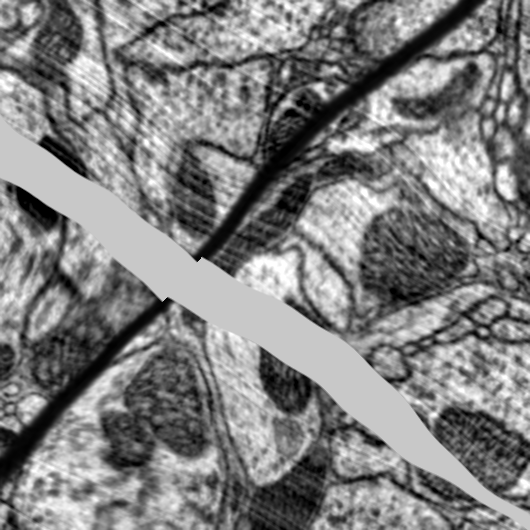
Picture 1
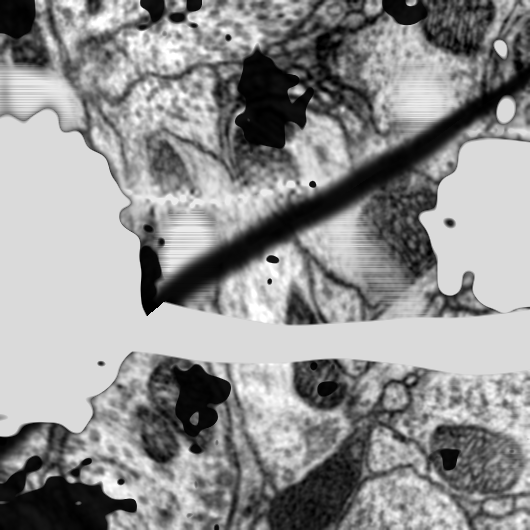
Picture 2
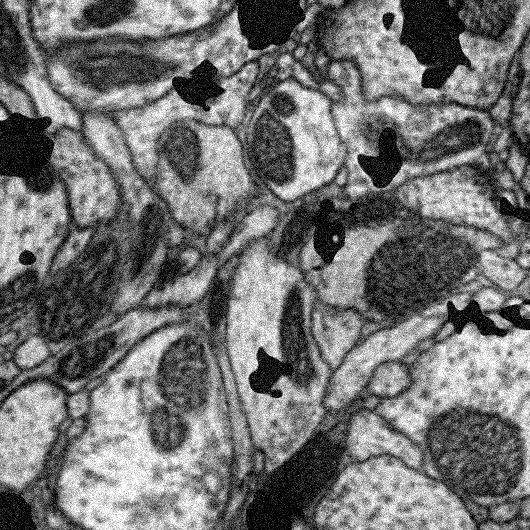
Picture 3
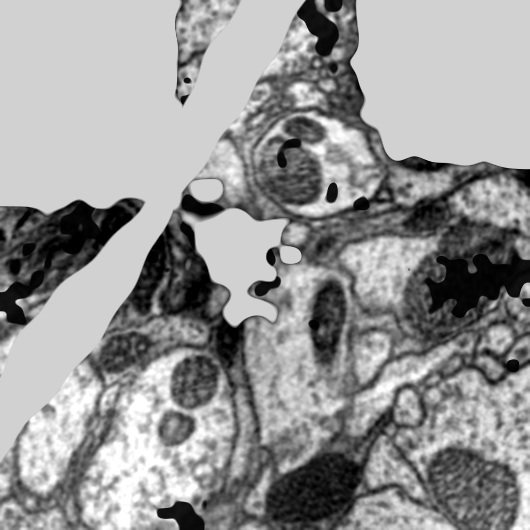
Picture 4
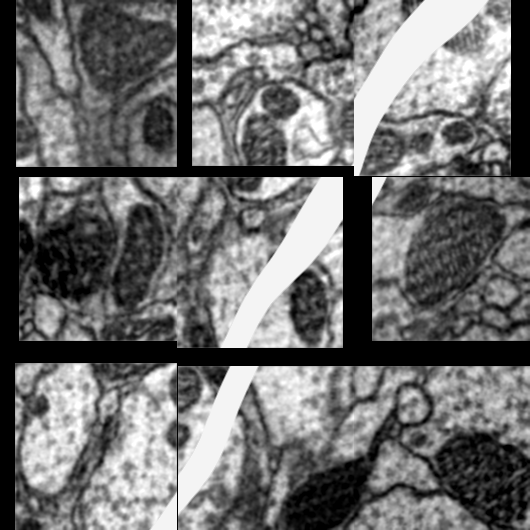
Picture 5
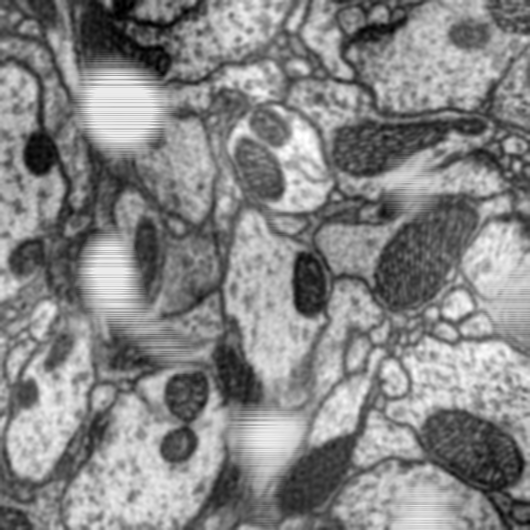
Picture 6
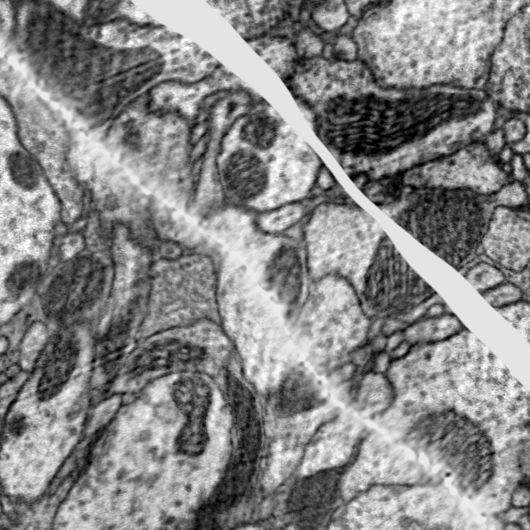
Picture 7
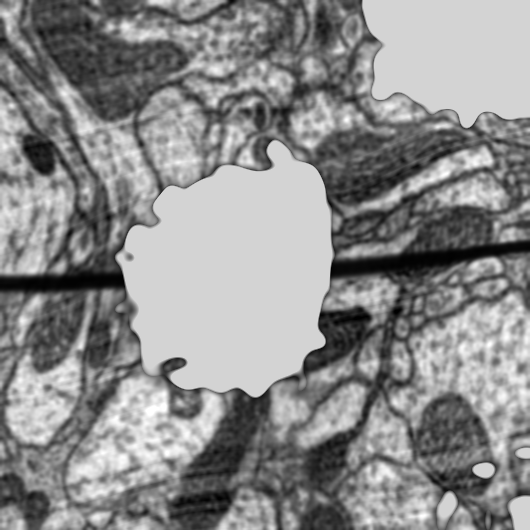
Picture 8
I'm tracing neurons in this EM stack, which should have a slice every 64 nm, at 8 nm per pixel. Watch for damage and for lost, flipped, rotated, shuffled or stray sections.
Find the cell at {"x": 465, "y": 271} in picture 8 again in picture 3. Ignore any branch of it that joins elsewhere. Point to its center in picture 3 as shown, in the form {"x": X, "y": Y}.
{"x": 487, "y": 300}

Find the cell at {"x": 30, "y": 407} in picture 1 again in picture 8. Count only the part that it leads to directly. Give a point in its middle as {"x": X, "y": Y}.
{"x": 33, "y": 308}

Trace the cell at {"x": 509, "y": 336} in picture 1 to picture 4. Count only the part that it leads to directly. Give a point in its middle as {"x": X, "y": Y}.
{"x": 492, "y": 368}

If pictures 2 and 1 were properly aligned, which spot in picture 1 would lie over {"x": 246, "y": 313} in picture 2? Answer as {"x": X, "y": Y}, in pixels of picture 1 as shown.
{"x": 227, "y": 343}

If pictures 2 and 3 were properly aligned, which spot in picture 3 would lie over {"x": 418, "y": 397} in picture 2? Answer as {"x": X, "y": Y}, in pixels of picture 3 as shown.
{"x": 420, "y": 378}

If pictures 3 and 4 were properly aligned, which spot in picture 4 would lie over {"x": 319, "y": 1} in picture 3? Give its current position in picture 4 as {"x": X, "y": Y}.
{"x": 347, "y": 38}

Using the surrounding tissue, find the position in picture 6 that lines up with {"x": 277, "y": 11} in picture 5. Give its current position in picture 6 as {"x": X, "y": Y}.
{"x": 255, "y": 35}

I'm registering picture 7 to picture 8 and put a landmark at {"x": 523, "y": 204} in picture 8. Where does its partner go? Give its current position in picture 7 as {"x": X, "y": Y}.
{"x": 514, "y": 184}

